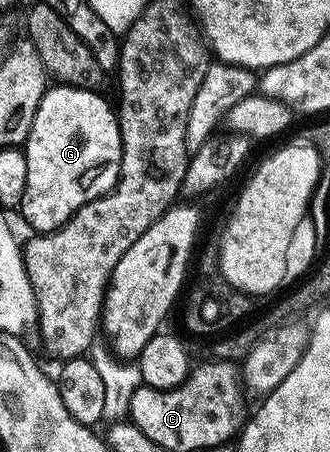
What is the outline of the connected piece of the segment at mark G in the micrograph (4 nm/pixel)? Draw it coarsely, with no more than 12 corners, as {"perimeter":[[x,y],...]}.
{"perimeter":[[51,86],[24,150],[20,214],[63,227],[122,174],[99,92]]}

